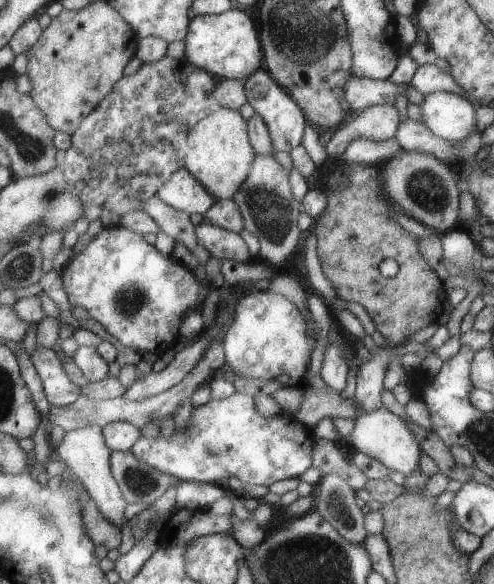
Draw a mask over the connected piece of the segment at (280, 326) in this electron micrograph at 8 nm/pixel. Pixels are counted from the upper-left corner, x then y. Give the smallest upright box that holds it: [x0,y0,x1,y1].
[222,290,316,384]

